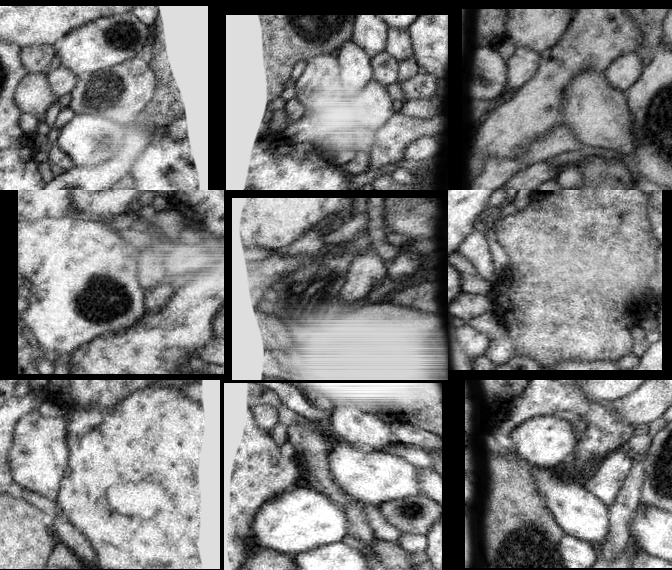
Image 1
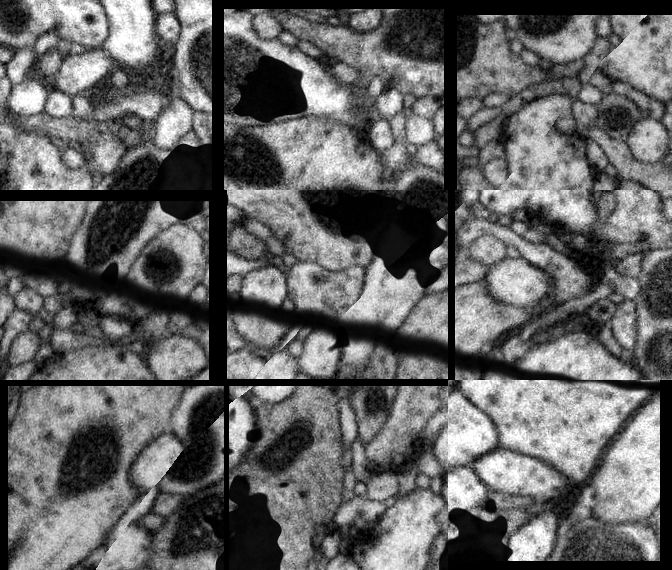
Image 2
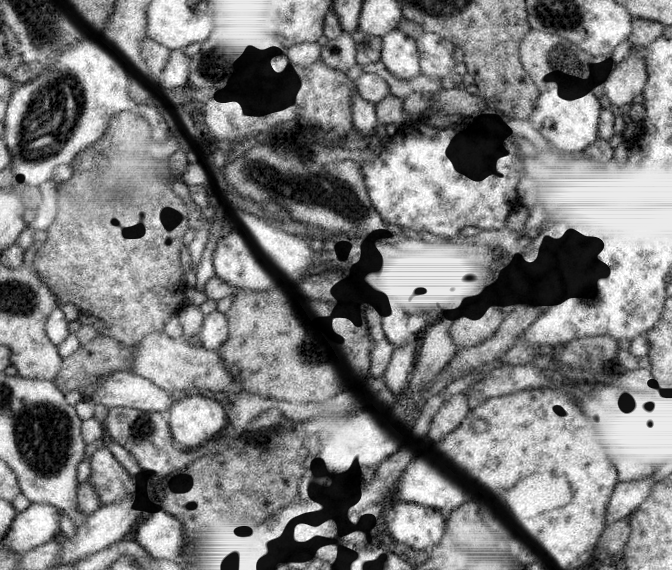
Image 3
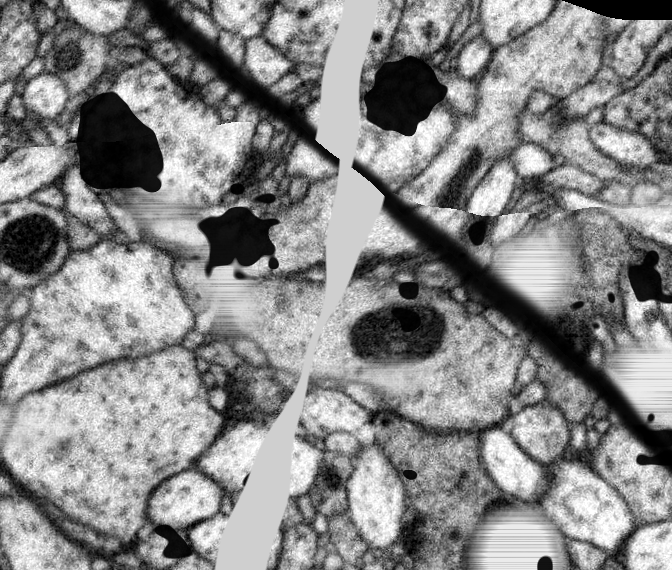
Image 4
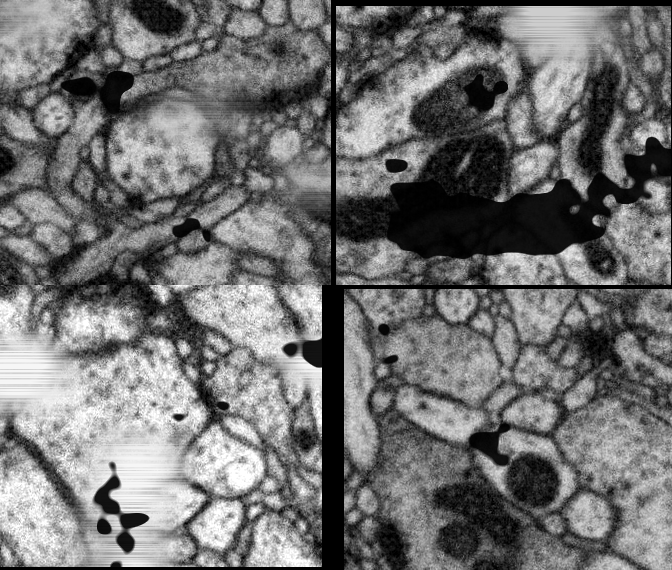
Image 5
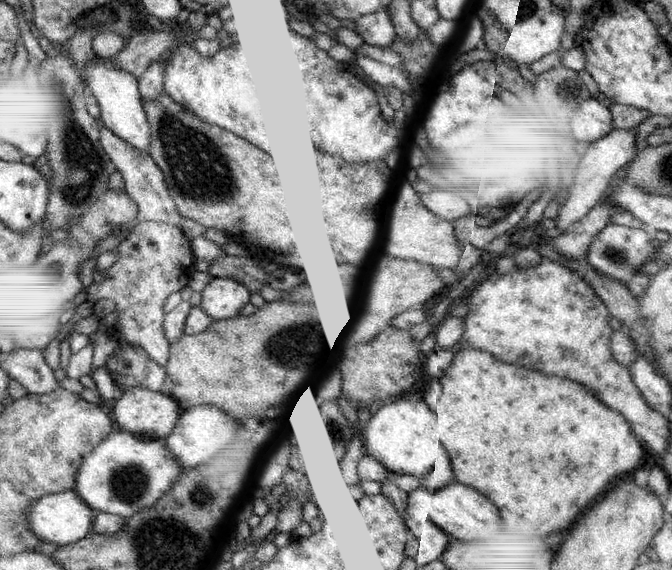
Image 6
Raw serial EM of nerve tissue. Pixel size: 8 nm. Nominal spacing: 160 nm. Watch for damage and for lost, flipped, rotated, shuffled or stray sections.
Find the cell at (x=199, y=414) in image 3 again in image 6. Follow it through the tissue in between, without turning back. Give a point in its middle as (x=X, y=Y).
(x=142, y=411)

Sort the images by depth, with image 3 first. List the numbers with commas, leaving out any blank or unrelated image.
3, 1, 4, 6, 5, 2

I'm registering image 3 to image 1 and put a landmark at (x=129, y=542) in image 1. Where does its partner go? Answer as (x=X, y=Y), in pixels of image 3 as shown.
(x=547, y=532)

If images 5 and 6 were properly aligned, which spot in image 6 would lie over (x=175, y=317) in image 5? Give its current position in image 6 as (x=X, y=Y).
(x=459, y=323)

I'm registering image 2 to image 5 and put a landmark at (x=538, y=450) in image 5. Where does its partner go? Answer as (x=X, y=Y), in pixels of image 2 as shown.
(x=194, y=397)

